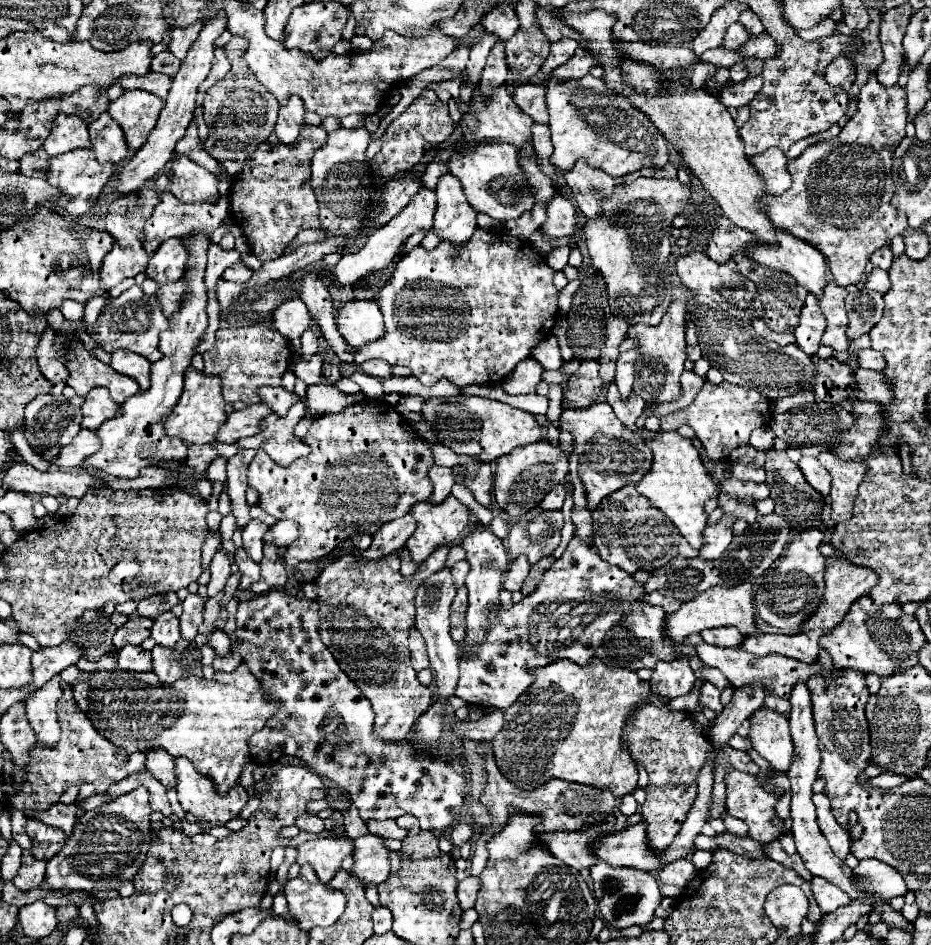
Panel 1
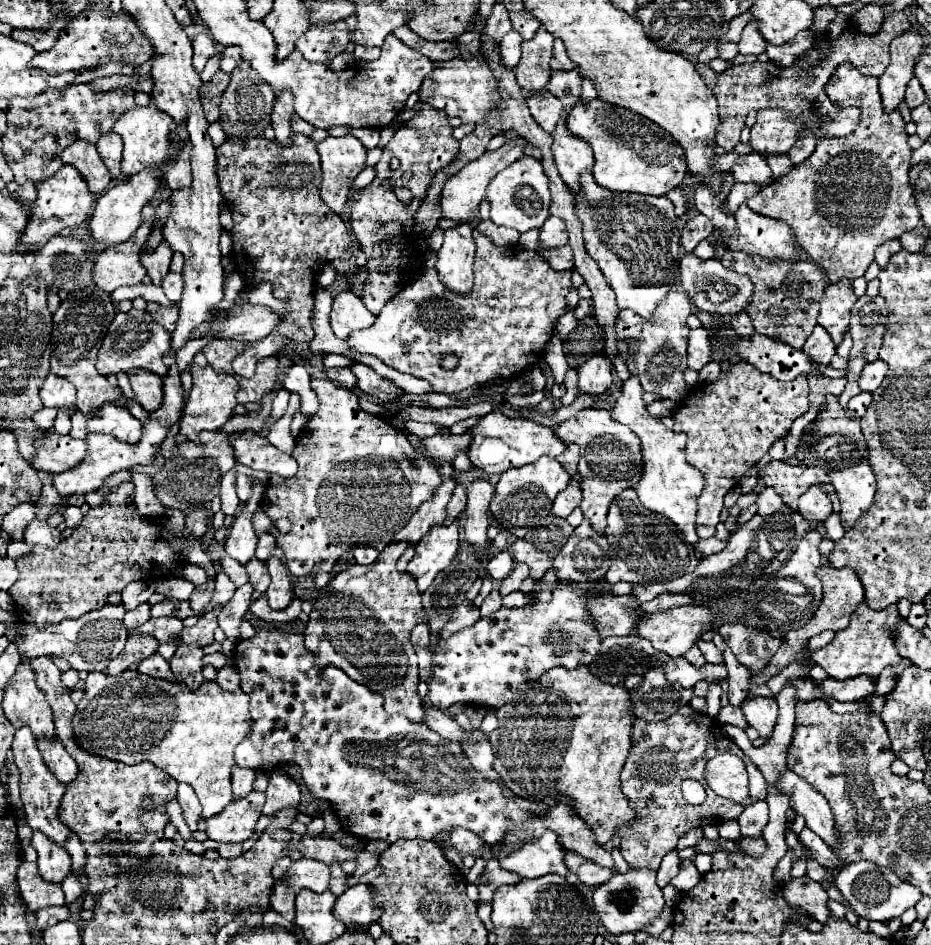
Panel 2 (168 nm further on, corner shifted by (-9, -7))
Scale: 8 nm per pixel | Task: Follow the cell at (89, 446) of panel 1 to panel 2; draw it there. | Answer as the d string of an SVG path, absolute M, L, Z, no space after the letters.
M57 432L43 434L35 444L35 456L31 466L45 472L61 472L77 466L85 454L85 440L75 440L71 436L61 436Z

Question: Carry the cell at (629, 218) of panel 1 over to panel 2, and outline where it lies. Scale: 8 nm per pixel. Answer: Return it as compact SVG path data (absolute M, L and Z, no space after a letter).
M581 172L579 178L581 190L573 192L575 202L575 214L581 220L583 228L583 240L587 254L597 262L599 270L603 272L607 284L617 294L617 304L623 310L635 310L637 314L643 314L643 318L651 316L651 310L655 304L661 302L663 294L667 294L661 288L661 282L679 282L679 258L683 256L681 238L667 238L673 234L673 222L677 220L673 212L673 204L665 196L639 196L639 194L615 194L611 190L603 190L593 178L591 172Z

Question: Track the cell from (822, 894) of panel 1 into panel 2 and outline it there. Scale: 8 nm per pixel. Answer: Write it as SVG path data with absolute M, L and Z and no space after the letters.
M793 878L789 884L785 884L783 890L785 902L795 908L797 912L807 914L809 918L825 924L827 922L827 892L821 888L819 882L813 882L811 878Z

